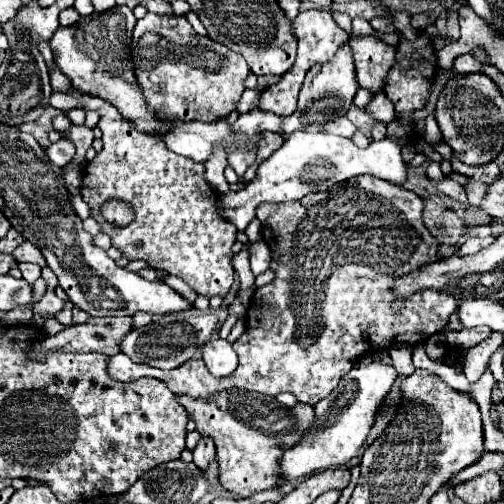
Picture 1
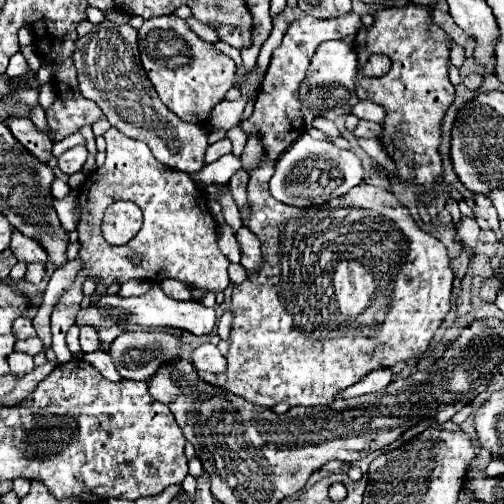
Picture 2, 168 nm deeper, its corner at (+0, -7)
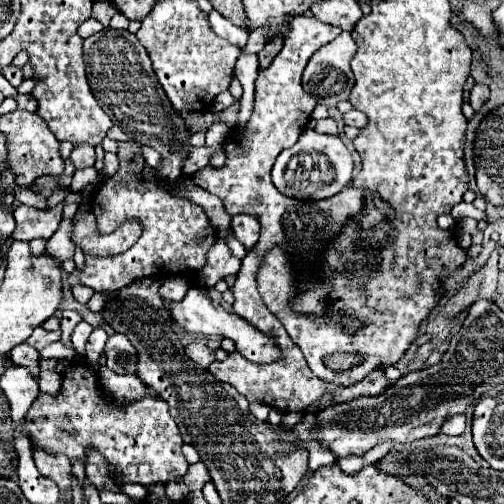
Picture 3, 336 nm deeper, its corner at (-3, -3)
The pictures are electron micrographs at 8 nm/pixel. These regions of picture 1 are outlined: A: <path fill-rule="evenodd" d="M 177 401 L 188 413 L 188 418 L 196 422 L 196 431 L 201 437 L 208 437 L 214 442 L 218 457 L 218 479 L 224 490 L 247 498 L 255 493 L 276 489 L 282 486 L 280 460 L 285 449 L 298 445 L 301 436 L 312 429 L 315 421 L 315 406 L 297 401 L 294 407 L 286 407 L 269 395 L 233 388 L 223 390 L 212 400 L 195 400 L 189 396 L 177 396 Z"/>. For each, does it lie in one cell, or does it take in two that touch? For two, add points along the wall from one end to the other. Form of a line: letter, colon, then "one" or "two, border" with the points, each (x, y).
A: one

